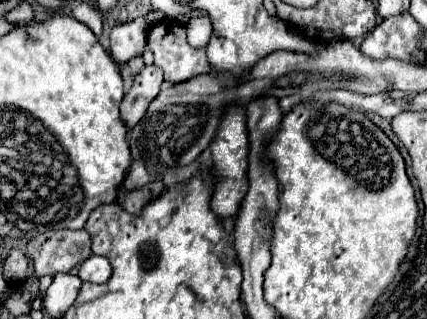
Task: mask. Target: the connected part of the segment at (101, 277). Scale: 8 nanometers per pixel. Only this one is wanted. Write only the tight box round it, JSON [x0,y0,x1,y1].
[78,255,112,283]

